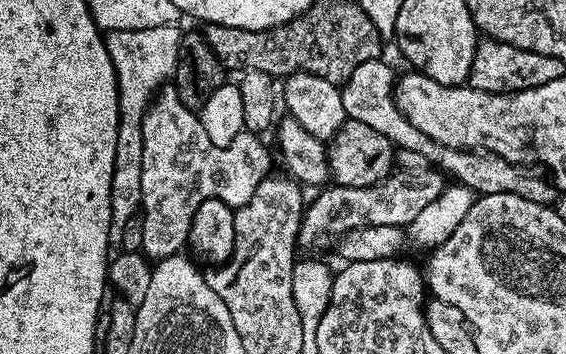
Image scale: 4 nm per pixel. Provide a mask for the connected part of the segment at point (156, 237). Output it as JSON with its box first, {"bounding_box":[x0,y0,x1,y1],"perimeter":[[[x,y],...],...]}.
{"bounding_box":[141,87,273,261],"perimeter":[[[161,87],[142,122],[141,246],[149,261],[177,255],[187,245],[190,222],[202,202],[221,200],[233,210],[250,202],[254,190],[273,171],[272,156],[260,140],[245,130],[230,146],[214,146],[202,130],[199,115],[182,106],[175,87]]]}

